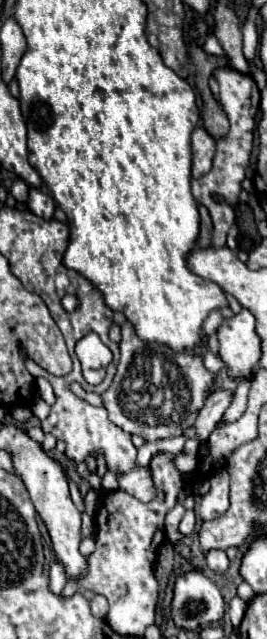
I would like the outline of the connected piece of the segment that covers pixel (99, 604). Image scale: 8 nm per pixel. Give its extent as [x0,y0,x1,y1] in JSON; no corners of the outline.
[91,596,109,620]

